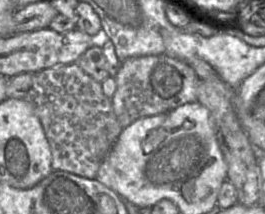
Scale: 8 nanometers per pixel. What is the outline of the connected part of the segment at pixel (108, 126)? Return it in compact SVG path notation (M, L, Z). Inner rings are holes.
M76 63L52 67L33 73L33 83L23 98L39 118L52 152L53 171L67 171L87 179L95 179L98 169L123 128L119 124L101 83L87 75Z

